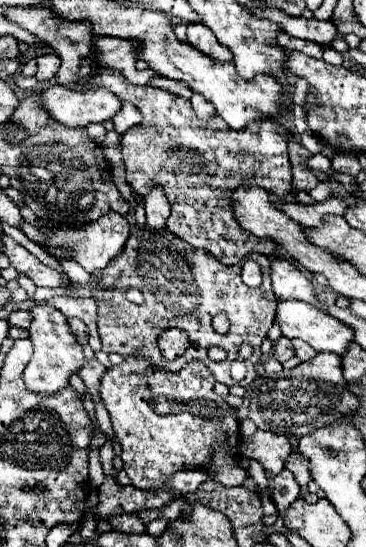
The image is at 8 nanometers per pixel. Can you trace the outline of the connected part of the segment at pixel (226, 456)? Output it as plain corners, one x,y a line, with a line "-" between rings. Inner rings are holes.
135,352
135,356
127,356
123,364
105,370
99,384
99,398
111,416
117,442
123,448
123,466
135,488
157,490
157,486
181,470
183,464
199,464
201,468
213,470
213,478
225,486
241,486
243,480
249,478
249,474
235,464
239,420
235,410
215,394
213,384
215,378
199,360
189,362
179,372
167,372
167,368
151,368
139,352

